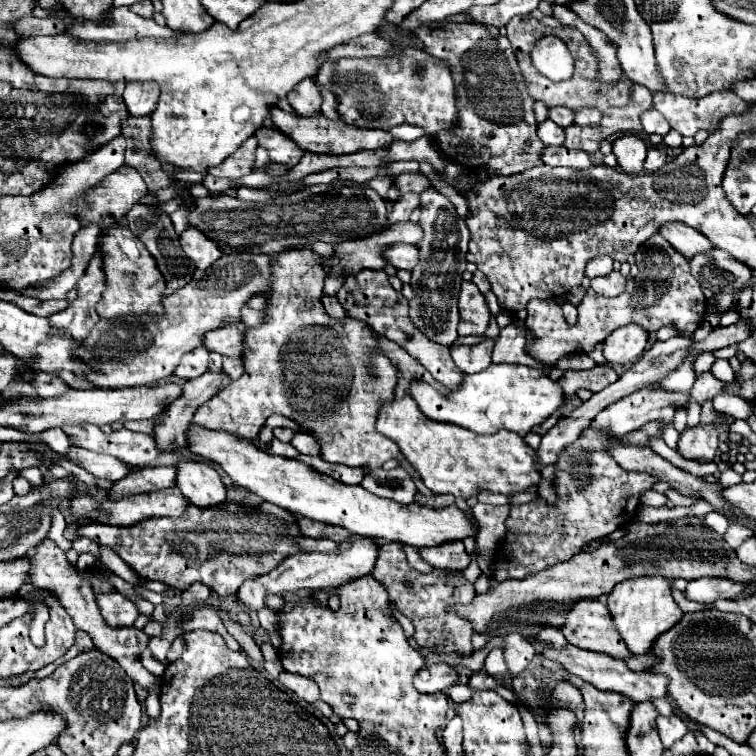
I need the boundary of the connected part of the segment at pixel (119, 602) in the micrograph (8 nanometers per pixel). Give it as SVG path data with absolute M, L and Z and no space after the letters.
M103 593L103 595L97 595L95 601L99 603L99 609L105 621L109 621L109 625L113 627L119 627L119 625L131 627L139 617L139 609L135 607L135 603L121 593Z

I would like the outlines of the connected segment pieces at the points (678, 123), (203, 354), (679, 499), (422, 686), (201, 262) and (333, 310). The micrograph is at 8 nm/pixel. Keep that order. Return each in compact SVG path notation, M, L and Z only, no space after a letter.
M719 91L719 93L711 93L703 99L689 99L689 97L681 97L681 95L671 95L671 93L657 93L653 95L653 105L661 111L661 115L669 121L669 125L679 131L681 135L691 135L699 130L706 130L709 134L717 129L719 119L727 113L741 113L747 111L749 103L745 103L743 99L739 99L735 93L731 91Z
M197 347L195 351L189 351L187 355L183 355L181 363L175 369L175 375L183 381L187 379L195 379L199 375L203 375L203 371L207 371L209 367L209 351L205 347Z
M670 489L665 493L668 500L670 500L675 506L690 506L694 503L695 498L683 496L674 489Z
M427 663L415 675L415 687L421 693L437 693L447 691L449 687L457 685L459 673L447 663Z
M195 227L185 229L179 237L179 243L181 243L185 255L195 263L197 269L207 269L209 265L213 265L221 257L219 247L213 241L209 241Z
M323 297L321 299L321 303L323 303L323 307L325 307L325 311L331 315L331 317L337 317L337 319L343 319L347 313L343 311L343 307L341 307L341 303L335 299L335 297Z

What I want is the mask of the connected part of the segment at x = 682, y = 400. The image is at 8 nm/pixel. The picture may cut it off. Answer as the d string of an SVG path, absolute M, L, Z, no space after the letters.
M639 389L637 393L631 393L599 411L589 427L623 437L643 427L647 421L671 421L677 405L687 405L687 397L677 393L663 393L663 389Z

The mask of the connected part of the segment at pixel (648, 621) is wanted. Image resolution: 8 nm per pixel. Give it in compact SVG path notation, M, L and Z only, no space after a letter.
M661 575L639 577L619 583L619 587L613 587L613 591L607 595L607 607L613 615L621 639L633 653L647 653L653 641L683 617L683 611L673 599L671 581L663 579Z

